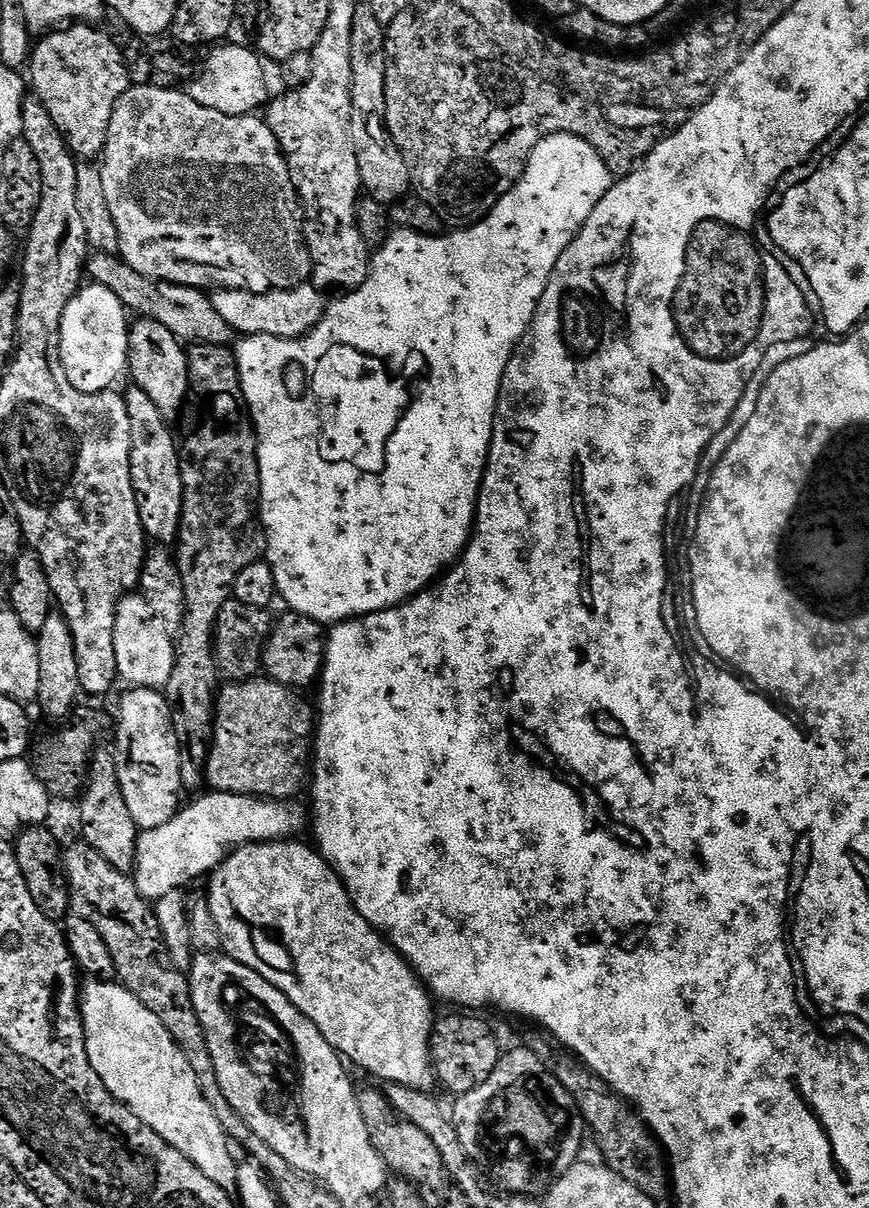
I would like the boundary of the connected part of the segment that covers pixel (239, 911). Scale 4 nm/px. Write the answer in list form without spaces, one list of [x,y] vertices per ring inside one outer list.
[[[285,838],[283,840],[265,840],[262,844],[245,844],[242,848],[237,848],[216,867],[215,872],[211,873],[206,893],[209,900],[210,913],[214,914],[217,922],[218,934],[222,945],[223,955],[230,960],[238,961],[242,966],[248,966],[254,970],[254,974],[262,974],[270,986],[282,990],[286,998],[300,1011],[330,1042],[330,1046],[340,1053],[345,1061],[357,1064],[364,1072],[369,1072],[372,1076],[377,1076],[381,1082],[389,1084],[401,1084],[404,1087],[416,1088],[421,1090],[431,1089],[434,1084],[434,1073],[432,1070],[432,1054],[430,1045],[432,1042],[432,1026],[434,1015],[432,1016],[433,997],[427,987],[416,975],[411,964],[400,955],[397,948],[393,948],[376,929],[358,914],[358,910],[352,905],[352,898],[348,894],[347,888],[337,876],[335,868],[320,855],[315,847],[307,848],[304,844],[299,844],[299,839]]]

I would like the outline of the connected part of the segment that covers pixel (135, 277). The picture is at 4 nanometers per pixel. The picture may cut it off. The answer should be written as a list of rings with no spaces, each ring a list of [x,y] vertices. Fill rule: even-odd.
[[[96,252],[86,265],[87,275],[91,283],[106,286],[110,294],[121,300],[125,309],[137,317],[162,322],[170,334],[174,334],[185,345],[193,344],[219,344],[228,346],[233,343],[234,333],[230,325],[212,306],[212,299],[199,288],[178,286],[177,284],[162,284],[158,280],[151,280],[138,270],[134,270],[119,255],[106,252]]]

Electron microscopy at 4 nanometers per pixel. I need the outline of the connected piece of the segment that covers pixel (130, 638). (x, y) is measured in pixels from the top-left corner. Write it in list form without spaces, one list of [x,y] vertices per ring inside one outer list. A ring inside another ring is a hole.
[[[139,594],[125,595],[116,608],[114,626],[114,654],[116,671],[125,685],[133,688],[154,688],[162,690],[174,674],[176,646],[163,624],[157,620],[150,606]]]

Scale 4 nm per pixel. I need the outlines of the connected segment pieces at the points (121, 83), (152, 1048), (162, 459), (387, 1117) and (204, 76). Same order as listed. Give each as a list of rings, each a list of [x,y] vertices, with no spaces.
[[[73,23],[59,30],[49,31],[35,41],[30,52],[30,88],[35,99],[46,106],[56,129],[73,153],[88,152],[88,162],[95,161],[92,155],[92,136],[84,132],[103,132],[108,135],[112,113],[108,104],[115,106],[118,98],[130,87],[128,62],[125,53],[107,36],[91,24]]]
[[[110,980],[83,981],[80,988],[81,1024],[84,1027],[84,1048],[95,1073],[102,1079],[103,1085],[110,1090],[116,1100],[121,1101],[139,1121],[150,1127],[168,1145],[174,1146],[179,1153],[189,1158],[206,1178],[210,1178],[218,1187],[228,1190],[236,1183],[235,1162],[228,1149],[229,1137],[224,1135],[224,1127],[218,1122],[214,1110],[202,1098],[197,1088],[197,1078],[190,1062],[166,1030],[158,1016],[150,1011],[134,994],[126,990],[123,984]]]
[[[135,386],[129,389],[129,392],[123,393],[123,398],[132,427],[130,474],[138,502],[138,514],[142,518],[144,535],[149,541],[161,540],[164,543],[161,545],[172,546],[177,543],[180,535],[180,515],[184,501],[178,440],[168,430],[169,421],[160,415],[158,408],[150,402],[150,398],[146,398],[143,390]]]
[[[360,1088],[356,1093],[358,1110],[362,1114],[362,1122],[366,1122],[366,1134],[370,1134],[370,1142],[374,1150],[378,1150],[384,1159],[387,1171],[403,1178],[409,1184],[415,1184],[428,1190],[433,1186],[443,1185],[446,1180],[443,1158],[434,1146],[434,1142],[422,1130],[402,1117],[385,1100],[385,1093],[372,1088]]]
[[[224,42],[209,52],[212,53],[209,54],[204,69],[201,72],[199,69],[198,75],[187,85],[188,96],[194,98],[194,102],[222,114],[251,116],[259,113],[270,100],[268,80],[264,77],[265,61],[259,51]]]

